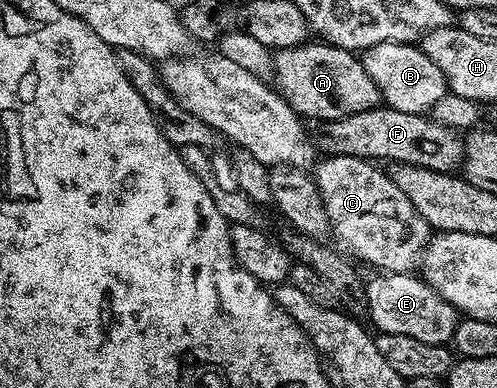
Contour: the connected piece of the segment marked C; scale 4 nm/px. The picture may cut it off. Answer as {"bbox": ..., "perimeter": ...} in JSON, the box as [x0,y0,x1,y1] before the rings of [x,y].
{"bbox":[313,154,433,274],"perimeter":[[[333,154],[322,159],[324,162],[313,171],[313,181],[316,188],[319,190],[320,200],[323,201],[323,208],[328,216],[328,224],[330,226],[330,233],[333,238],[340,242],[342,249],[346,251],[348,255],[360,258],[363,262],[368,262],[371,266],[376,266],[374,269],[379,272],[386,272],[389,274],[410,274],[420,269],[423,261],[423,249],[427,247],[428,242],[433,237],[433,231],[431,225],[421,217],[418,212],[413,208],[413,204],[409,204],[409,196],[405,196],[405,192],[401,192],[401,188],[397,188],[397,184],[391,179],[390,173],[378,170],[374,161],[365,158],[354,158],[352,154]]]}

